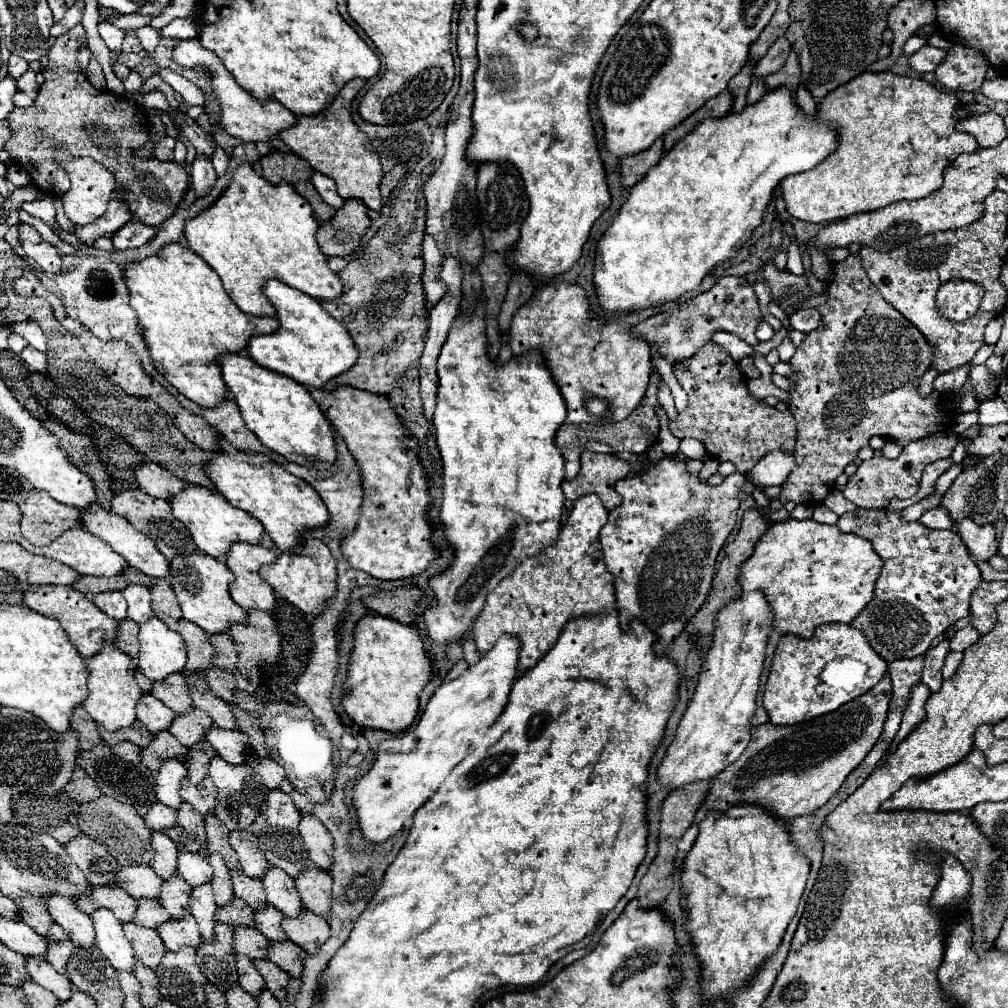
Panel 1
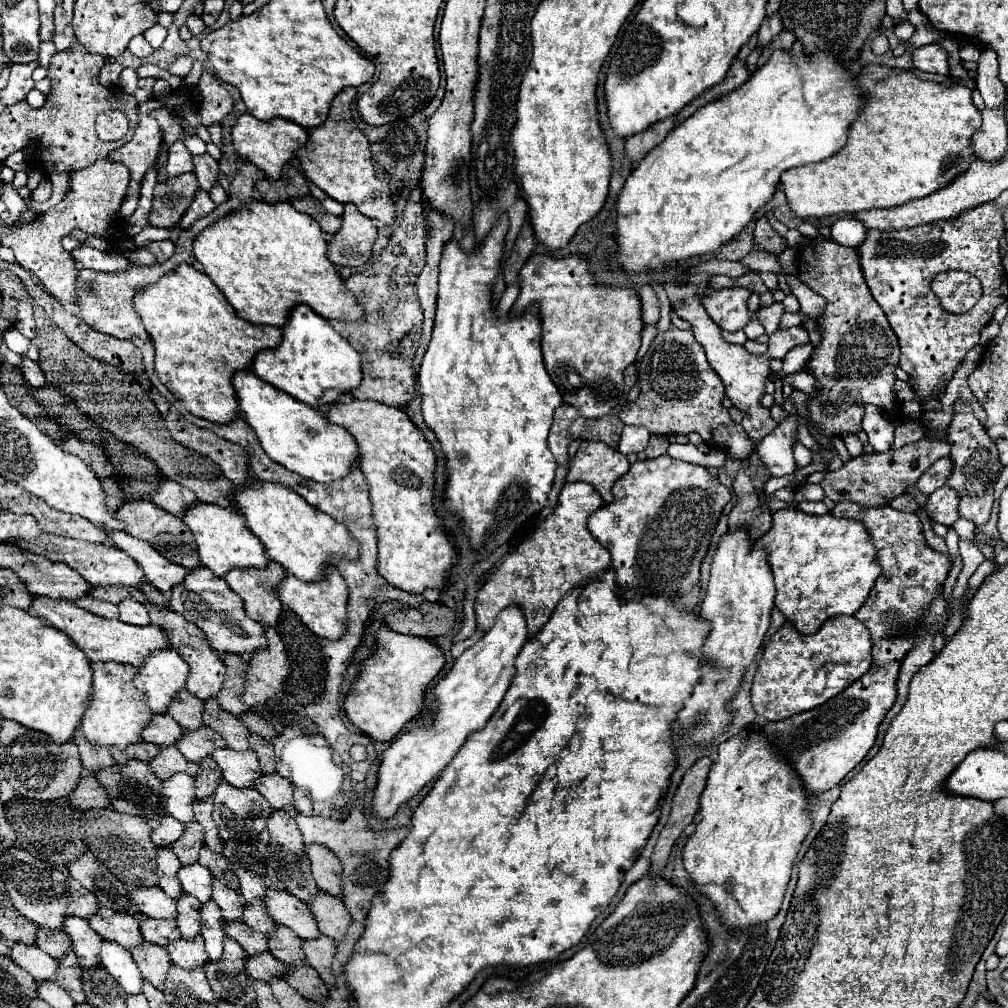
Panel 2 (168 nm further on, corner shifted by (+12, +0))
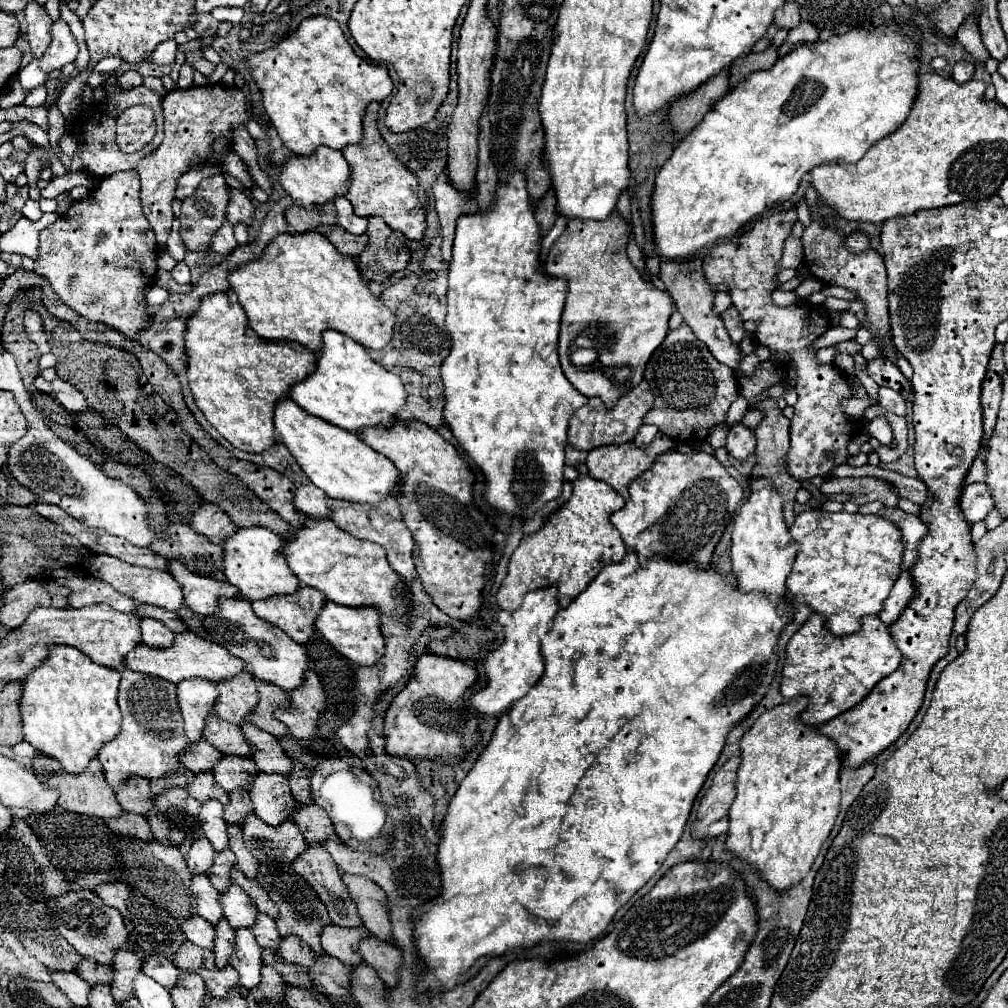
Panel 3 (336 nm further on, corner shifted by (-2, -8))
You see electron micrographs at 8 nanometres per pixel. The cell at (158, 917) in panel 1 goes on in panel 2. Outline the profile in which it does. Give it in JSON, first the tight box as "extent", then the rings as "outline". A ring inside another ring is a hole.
{"extent":[139,917,179,945],"outline":[[[145,917],[139,925],[141,937],[145,941],[151,941],[155,945],[167,945],[167,941],[179,939],[179,931],[177,931],[177,923],[173,919],[149,919]]]}

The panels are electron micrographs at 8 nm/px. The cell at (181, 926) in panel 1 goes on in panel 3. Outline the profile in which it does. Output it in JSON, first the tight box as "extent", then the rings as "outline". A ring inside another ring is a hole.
{"extent":[199,967,239,999],"outline":[[[225,967],[225,969],[199,969],[199,975],[203,977],[209,993],[213,997],[219,997],[219,999],[225,999],[229,989],[239,985],[239,973],[233,969],[233,967]]]}

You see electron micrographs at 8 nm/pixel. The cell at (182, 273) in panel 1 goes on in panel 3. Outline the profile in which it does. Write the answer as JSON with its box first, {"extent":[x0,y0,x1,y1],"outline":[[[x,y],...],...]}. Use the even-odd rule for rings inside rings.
{"extent":[185,293,317,453],"outline":[[[227,293],[207,295],[201,301],[199,313],[191,317],[185,333],[185,347],[189,355],[189,387],[193,391],[197,407],[203,411],[205,419],[237,449],[247,453],[269,451],[277,443],[277,433],[273,425],[273,409],[277,401],[289,397],[293,385],[303,381],[313,373],[317,355],[299,343],[291,341],[267,341],[249,329],[247,315],[237,301],[231,301]]]}

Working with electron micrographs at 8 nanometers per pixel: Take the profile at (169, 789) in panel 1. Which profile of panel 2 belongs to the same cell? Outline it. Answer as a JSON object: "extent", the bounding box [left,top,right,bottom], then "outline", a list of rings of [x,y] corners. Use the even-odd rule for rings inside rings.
{"extent":[161,773,195,823],"outline":[[[173,773],[169,779],[163,779],[161,793],[165,797],[165,809],[171,817],[181,823],[193,821],[191,803],[195,801],[195,787],[191,775]]]}

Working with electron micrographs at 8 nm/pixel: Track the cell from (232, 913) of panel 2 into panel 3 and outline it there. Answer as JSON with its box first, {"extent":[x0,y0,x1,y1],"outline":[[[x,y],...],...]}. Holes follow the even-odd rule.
{"extent":[253,913,279,951],"outline":[[[257,913],[257,923],[255,923],[255,929],[253,929],[255,937],[257,937],[257,943],[263,947],[263,949],[271,949],[271,951],[277,951],[279,949],[279,931],[277,931],[277,925],[271,917],[267,917],[265,913]]]}

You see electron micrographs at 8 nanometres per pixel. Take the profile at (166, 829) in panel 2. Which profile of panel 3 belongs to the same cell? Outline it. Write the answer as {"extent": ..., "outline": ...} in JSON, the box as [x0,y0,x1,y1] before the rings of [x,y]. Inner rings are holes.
{"extent":[187,839,215,875],"outline":[[[199,839],[193,843],[193,847],[187,855],[187,865],[189,865],[193,875],[197,875],[197,873],[207,875],[213,867],[213,859],[215,859],[213,845],[207,839]]]}

